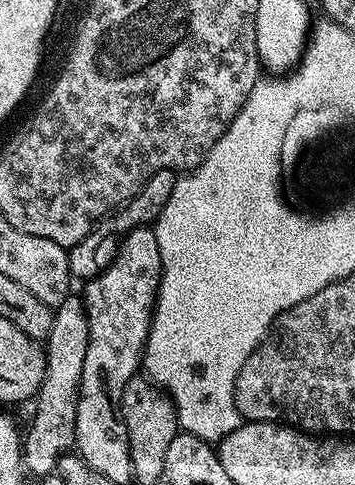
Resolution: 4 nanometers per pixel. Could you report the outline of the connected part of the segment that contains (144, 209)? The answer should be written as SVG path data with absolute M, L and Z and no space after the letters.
M160 170L155 172L155 176L151 176L151 180L147 180L147 184L143 184L143 188L139 188L139 192L133 199L120 207L108 220L100 223L96 232L86 236L79 244L68 247L70 275L74 279L88 280L96 278L109 267L117 254L117 247L121 245L125 235L131 233L137 226L156 223L163 208L167 208L167 200L171 200L171 192L175 192L177 180L178 175L174 171Z

